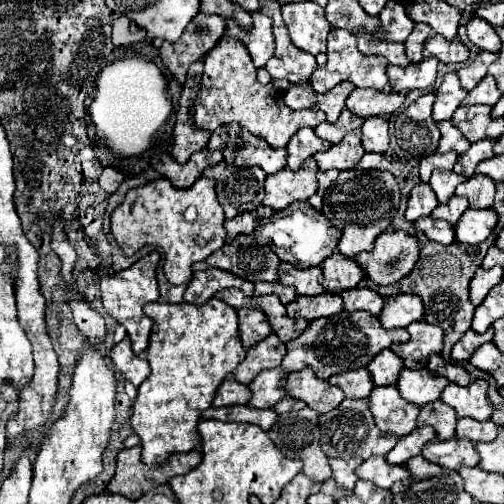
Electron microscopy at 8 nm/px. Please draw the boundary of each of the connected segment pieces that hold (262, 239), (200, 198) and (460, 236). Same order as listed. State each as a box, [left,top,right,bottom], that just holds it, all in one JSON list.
[[254,201,342,269],[112,177,224,285],[456,209,498,245]]

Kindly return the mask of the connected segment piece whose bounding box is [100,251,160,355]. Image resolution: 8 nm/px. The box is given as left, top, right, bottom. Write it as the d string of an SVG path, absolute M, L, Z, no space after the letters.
M152 251L146 257L142 257L140 261L136 261L130 269L120 271L116 275L106 275L100 279L100 291L102 291L102 305L108 311L110 317L114 317L128 333L130 343L132 343L132 351L136 355L140 355L142 351L146 351L148 347L148 337L152 331L152 319L148 315L144 315L144 305L148 301L156 301L158 299L158 283L156 283L156 265L160 261L160 253Z

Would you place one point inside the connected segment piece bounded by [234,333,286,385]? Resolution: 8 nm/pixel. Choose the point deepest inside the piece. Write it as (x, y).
(267, 354)

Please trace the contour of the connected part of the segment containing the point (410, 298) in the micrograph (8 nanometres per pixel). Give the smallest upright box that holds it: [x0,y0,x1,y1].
[380,293,424,329]

